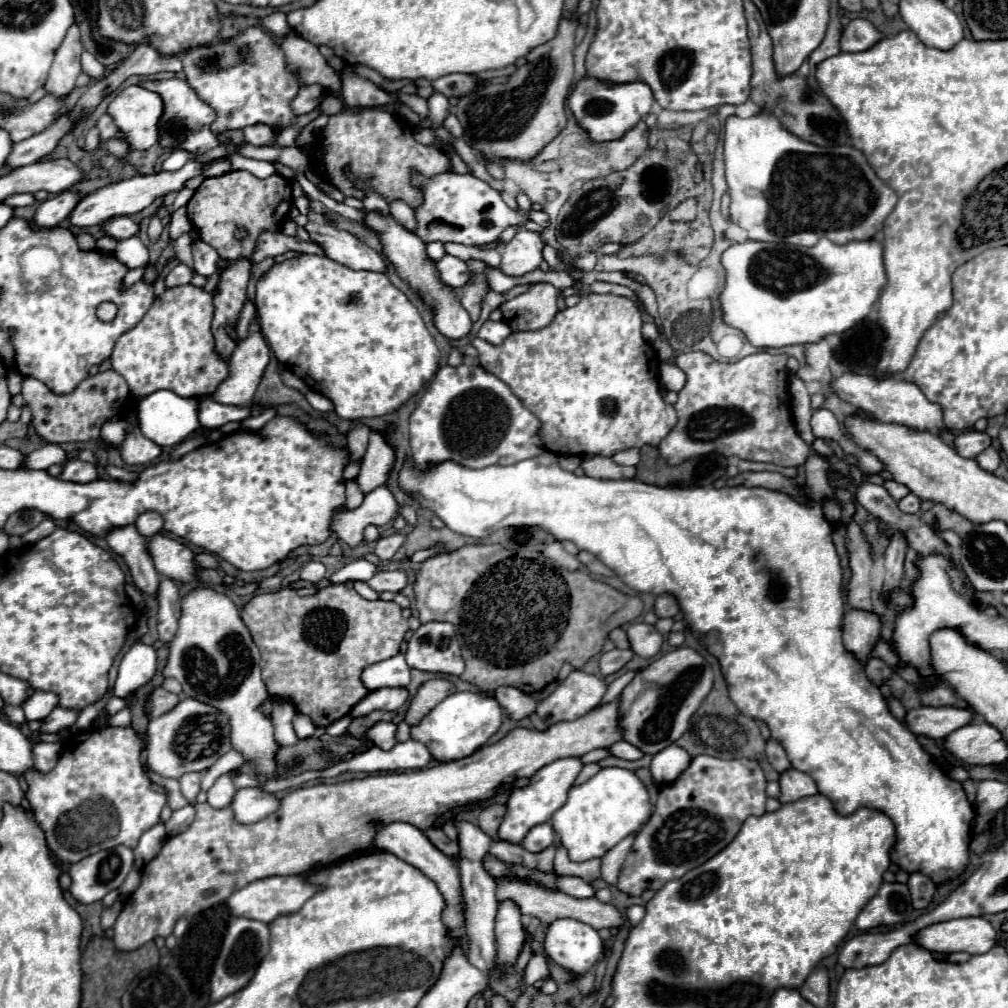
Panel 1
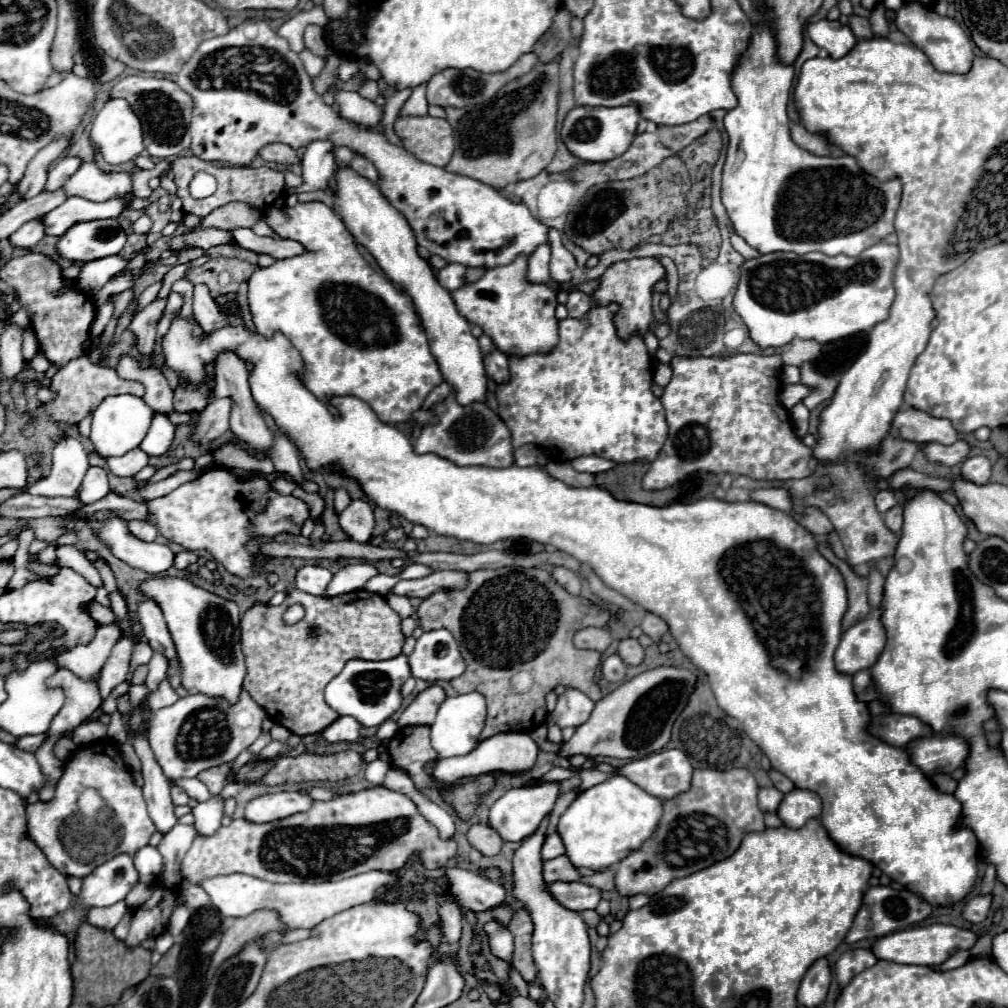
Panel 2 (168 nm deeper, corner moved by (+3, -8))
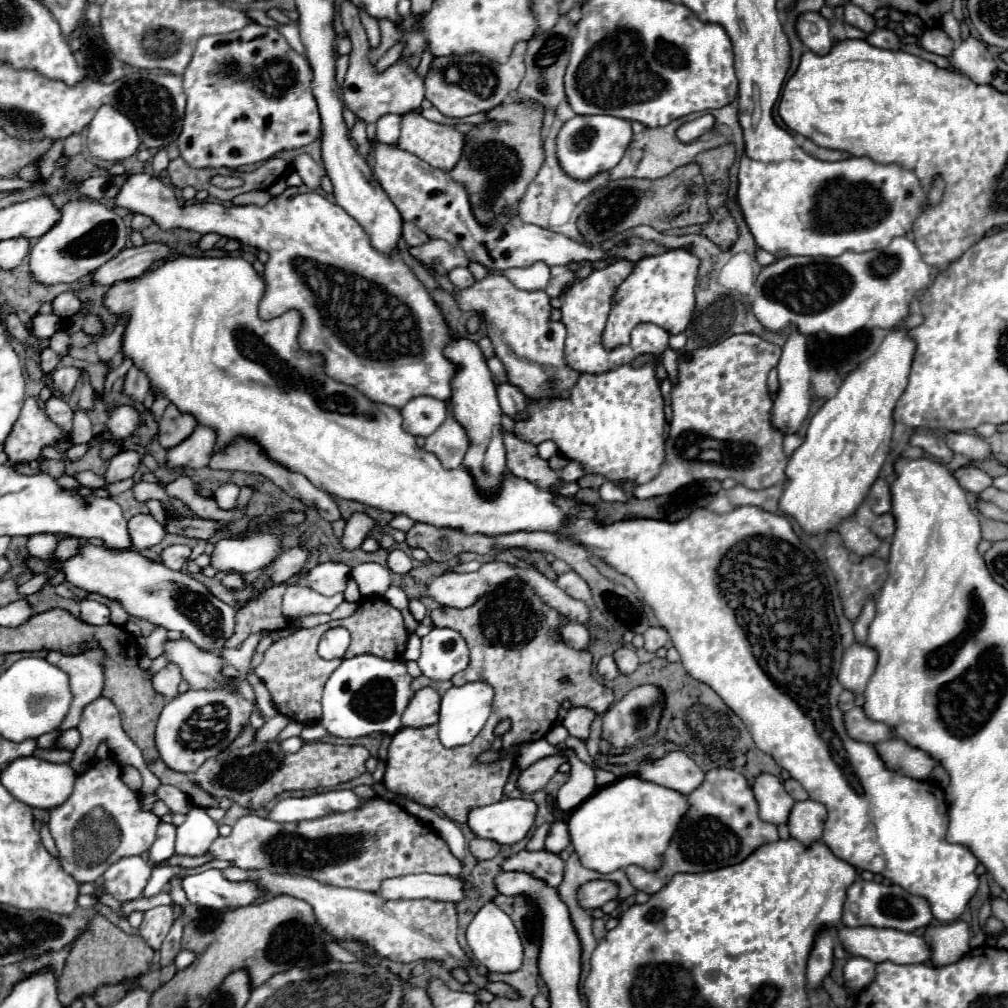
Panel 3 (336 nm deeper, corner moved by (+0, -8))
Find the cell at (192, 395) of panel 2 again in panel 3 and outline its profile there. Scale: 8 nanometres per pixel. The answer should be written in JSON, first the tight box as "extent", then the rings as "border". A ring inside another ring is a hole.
{"extent":[158,405,196,449],"border":[[[168,405],[168,409],[164,411],[158,423],[158,443],[164,449],[172,449],[178,443],[182,443],[184,439],[188,439],[194,427],[196,427],[194,417],[182,415],[174,405]]]}

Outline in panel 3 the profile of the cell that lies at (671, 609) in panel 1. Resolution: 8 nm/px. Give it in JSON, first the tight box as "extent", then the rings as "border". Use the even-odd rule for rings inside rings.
{"extent":[644,627,668,653],"border":[[[650,627],[644,633],[644,649],[650,651],[650,653],[654,653],[660,647],[664,647],[666,641],[668,641],[668,633],[662,627]]]}

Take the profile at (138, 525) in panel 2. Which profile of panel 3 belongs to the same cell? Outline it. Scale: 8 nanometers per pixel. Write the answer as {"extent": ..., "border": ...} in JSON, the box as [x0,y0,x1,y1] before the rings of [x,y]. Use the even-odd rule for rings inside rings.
{"extent":[128,515,166,549],"border":[[[134,515],[128,521],[128,531],[134,549],[148,549],[158,545],[166,535],[164,527],[152,515]]]}

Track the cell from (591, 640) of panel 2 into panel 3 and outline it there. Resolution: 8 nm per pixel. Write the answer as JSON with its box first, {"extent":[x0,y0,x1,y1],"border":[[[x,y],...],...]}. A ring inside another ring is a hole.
{"extent":[558,621,590,649],"border":[[[566,621],[566,623],[562,623],[558,627],[558,633],[562,635],[562,641],[572,649],[584,649],[588,645],[588,641],[590,641],[590,631],[582,623]]]}

